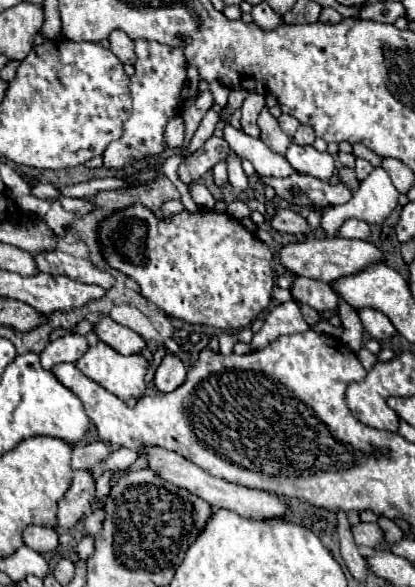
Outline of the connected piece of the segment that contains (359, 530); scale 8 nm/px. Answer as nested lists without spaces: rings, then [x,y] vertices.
[[[359,522],[351,526],[351,534],[359,548],[379,548],[383,544],[383,532],[377,524]]]

